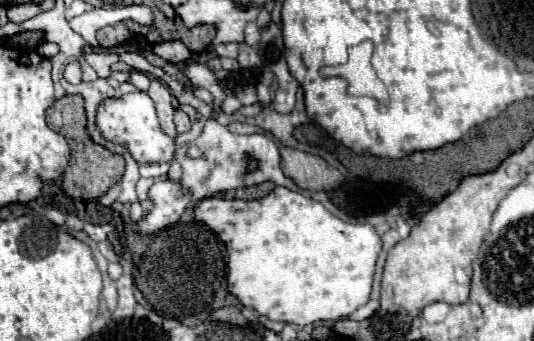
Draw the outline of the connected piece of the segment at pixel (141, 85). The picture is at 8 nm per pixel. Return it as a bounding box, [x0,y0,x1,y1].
[128,71,150,91]

